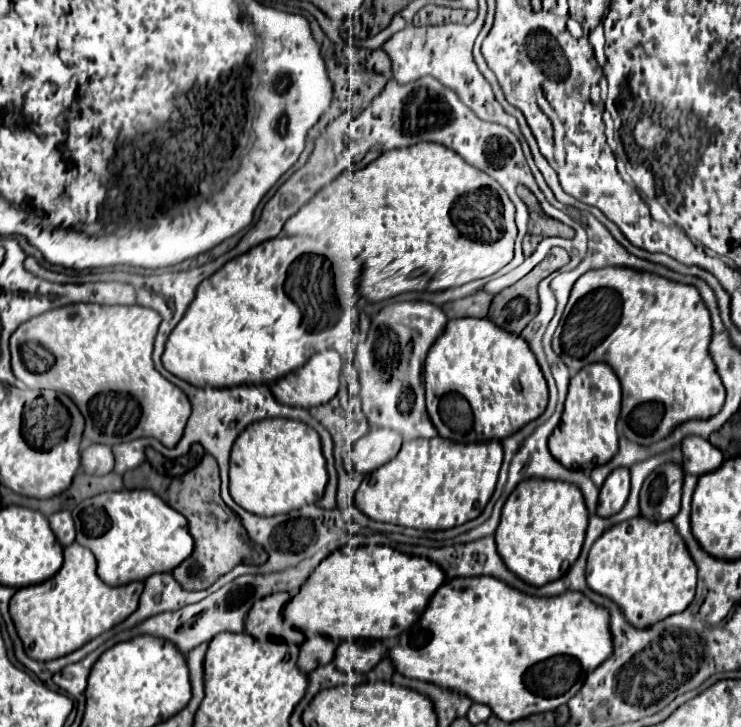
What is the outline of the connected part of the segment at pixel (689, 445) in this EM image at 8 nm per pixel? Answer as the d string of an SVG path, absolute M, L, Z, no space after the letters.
M692 435L682 441L682 455L684 455L682 459L684 473L696 475L696 477L716 471L724 461L720 449L710 445L706 439L692 437Z

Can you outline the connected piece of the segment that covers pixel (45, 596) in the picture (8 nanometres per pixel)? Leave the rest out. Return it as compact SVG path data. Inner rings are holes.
M72 543L64 547L64 563L52 579L40 585L22 587L14 593L10 599L10 617L30 659L52 661L80 649L100 633L122 623L136 611L142 589L144 583L140 581L120 587L106 585L96 575L96 559L92 551Z

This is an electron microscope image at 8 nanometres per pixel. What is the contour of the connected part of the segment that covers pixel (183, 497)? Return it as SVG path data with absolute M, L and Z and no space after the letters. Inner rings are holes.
M204 455L202 461L188 473L184 473L182 477L166 477L166 475L160 475L156 473L148 461L144 461L140 467L132 469L132 471L126 471L124 473L124 487L126 489L150 489L154 491L156 495L160 495L168 505L172 505L172 509L180 511L186 519L188 519L188 531L194 539L194 553L182 563L178 565L172 575L174 579L186 589L186 591L198 591L198 589L208 589L218 577L226 575L232 567L236 567L238 563L244 563L250 553L252 553L252 541L248 539L248 533L246 533L246 541L244 541L244 527L238 519L238 515L234 511L230 511L226 507L226 503L222 501L220 497L220 475L218 475L218 463L210 459L210 455Z

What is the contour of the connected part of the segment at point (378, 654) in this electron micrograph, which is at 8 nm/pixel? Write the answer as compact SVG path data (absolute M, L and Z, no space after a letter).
M340 643L334 665L346 673L368 673L386 653L382 643Z

